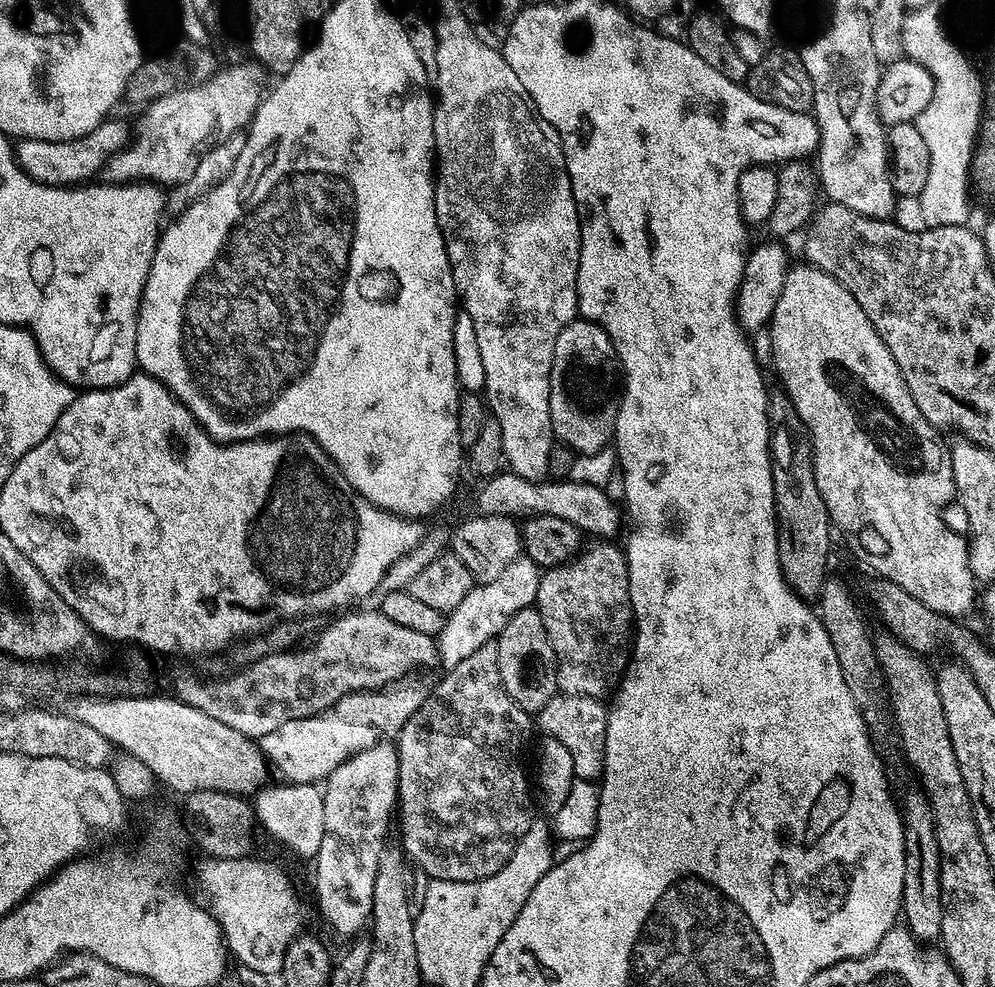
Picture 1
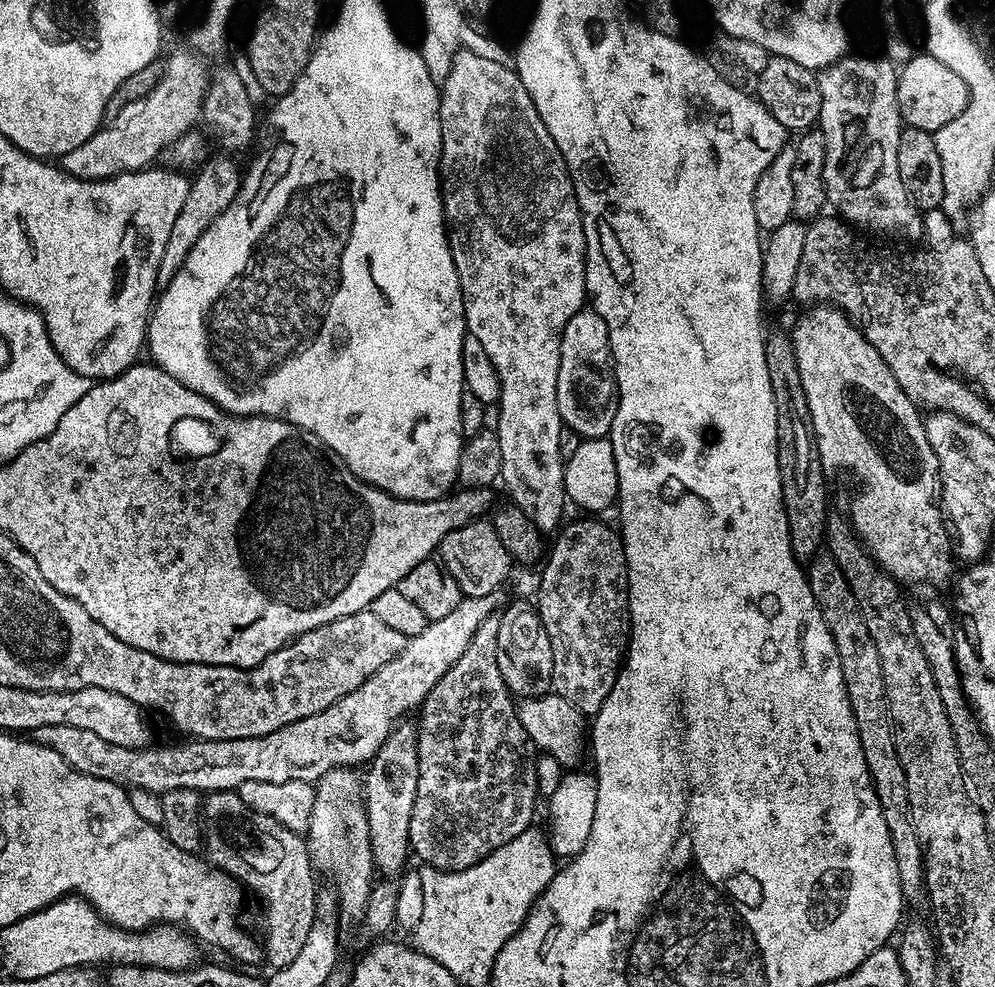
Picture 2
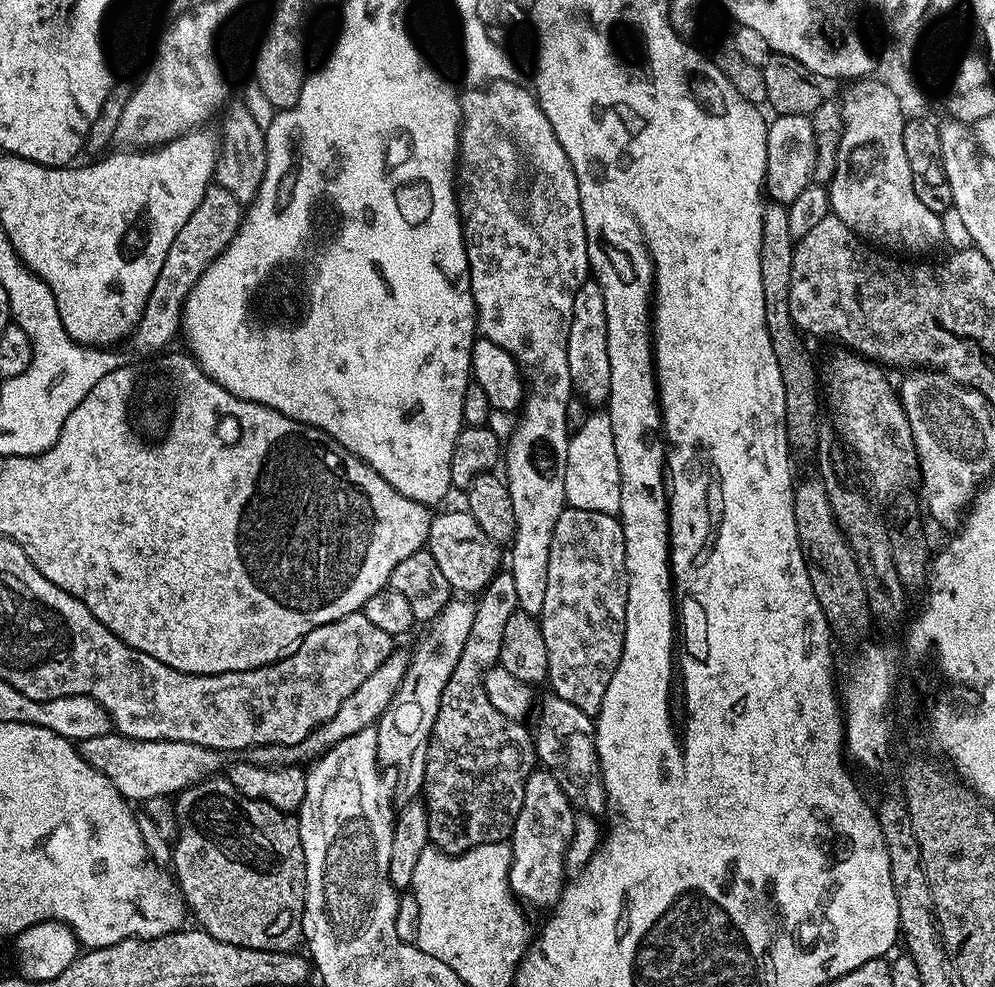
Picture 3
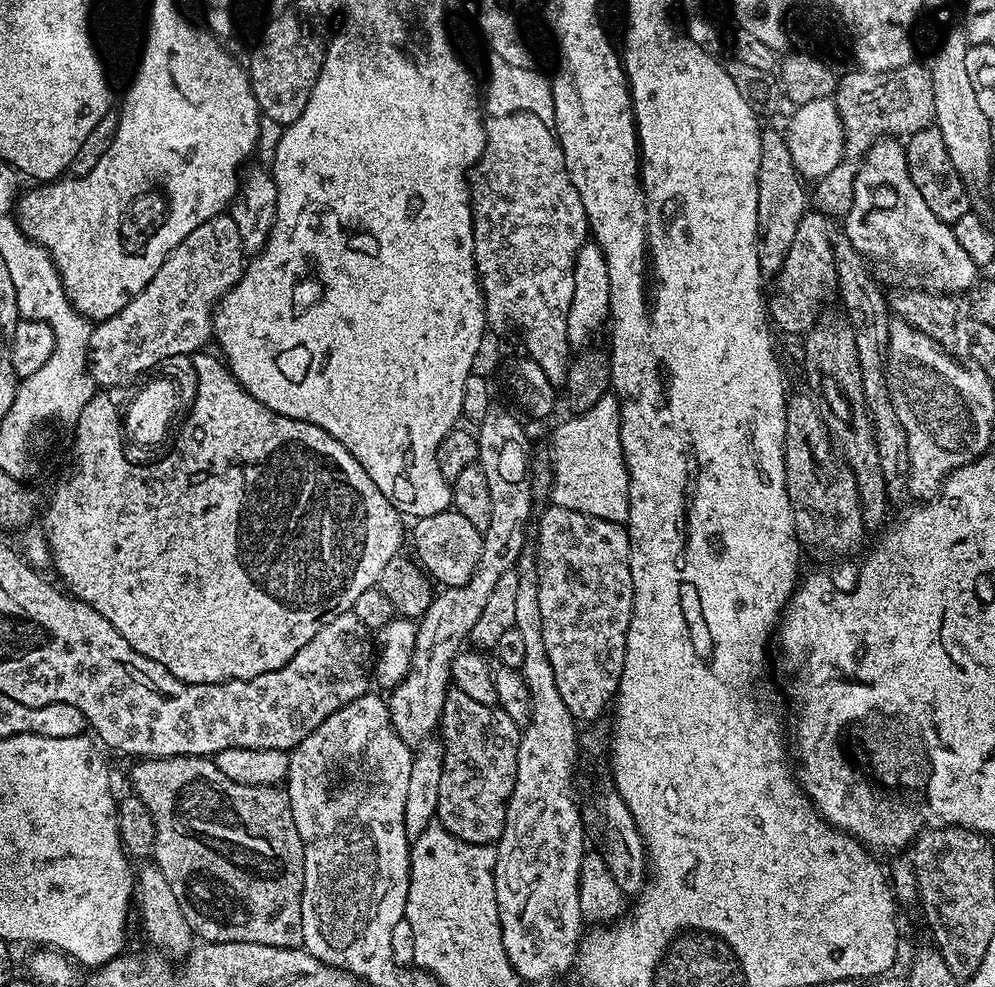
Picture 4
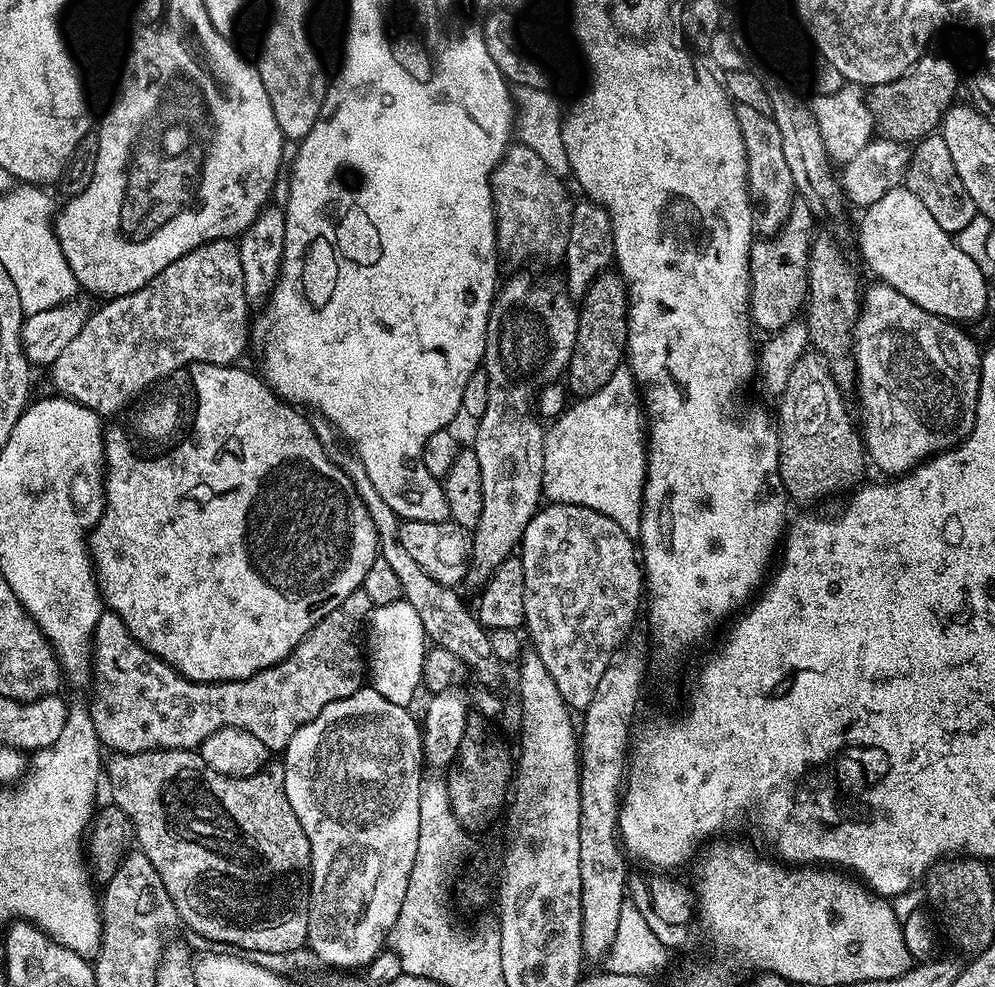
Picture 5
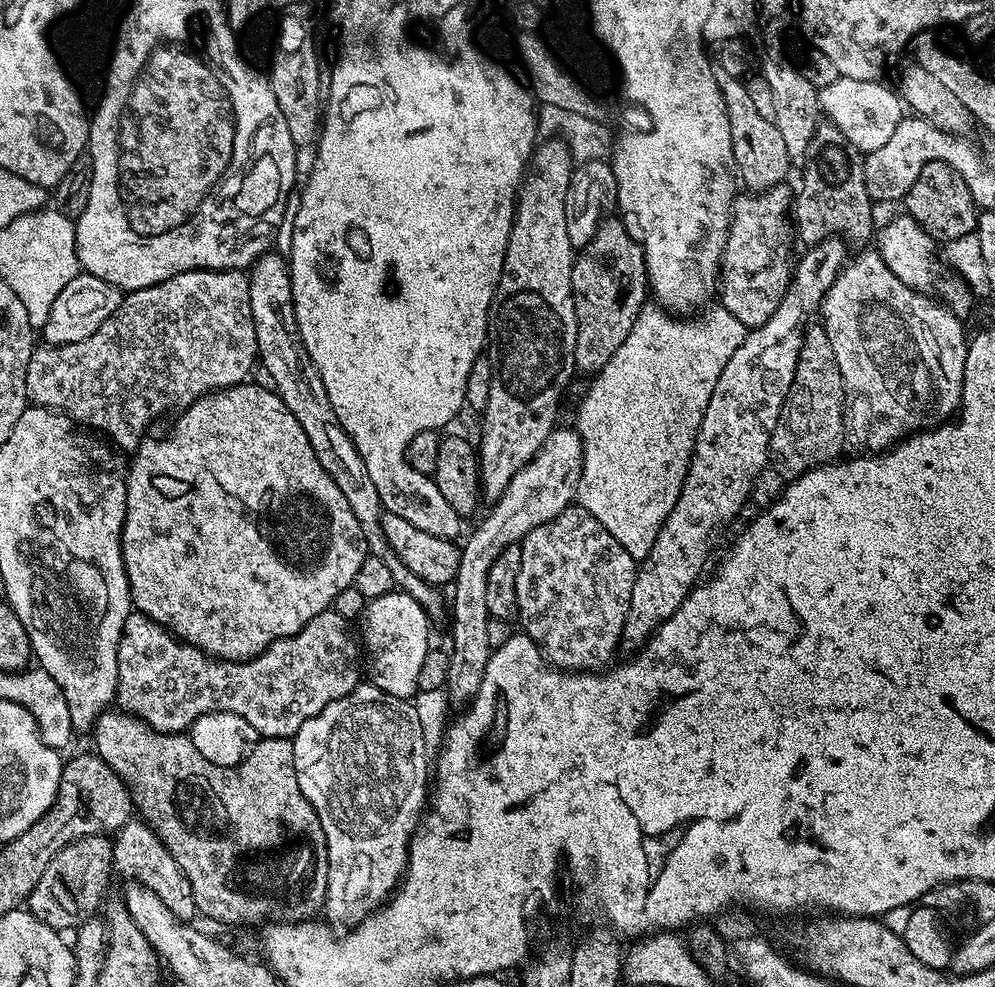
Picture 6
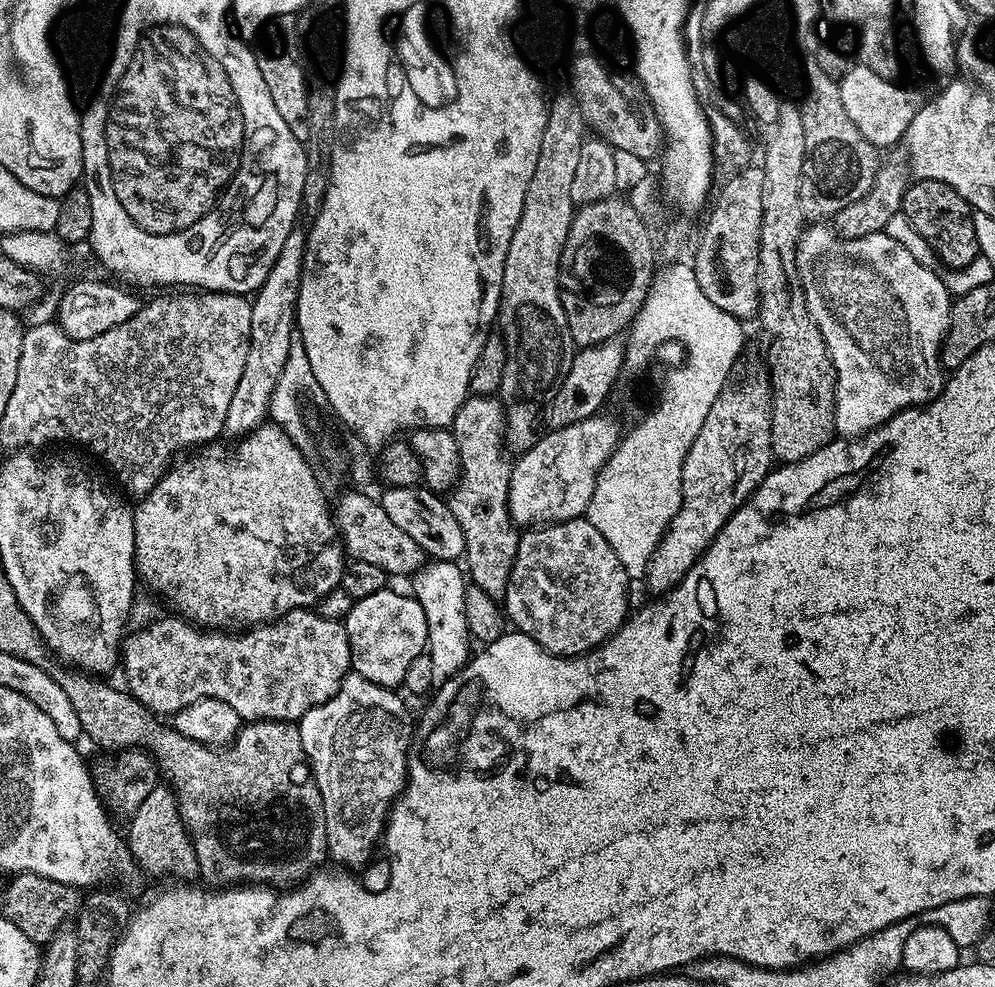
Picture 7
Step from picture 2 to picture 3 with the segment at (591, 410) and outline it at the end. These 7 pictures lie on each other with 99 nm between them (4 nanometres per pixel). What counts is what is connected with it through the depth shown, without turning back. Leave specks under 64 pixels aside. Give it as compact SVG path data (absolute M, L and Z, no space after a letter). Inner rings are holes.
M589 278L574 294L574 310L570 318L570 338L566 346L570 362L573 393L588 406L607 405L610 390L610 354L606 338L606 302L596 281Z

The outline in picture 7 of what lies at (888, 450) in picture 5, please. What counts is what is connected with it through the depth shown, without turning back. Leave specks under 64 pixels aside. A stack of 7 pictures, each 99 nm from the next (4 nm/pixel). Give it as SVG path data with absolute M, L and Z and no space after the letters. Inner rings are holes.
M812 222L805 227L797 246L797 272L800 275L801 288L805 294L806 306L809 308L810 318L817 323L828 347L828 354L836 371L836 431L844 438L859 438L882 426L890 418L894 418L906 408L918 408L929 404L935 396L939 396L946 383L946 372L940 363L940 349L944 346L944 339L950 326L954 296L948 292L941 280L941 273L922 266L906 250L905 246L887 236L885 231L866 234L865 237L842 237L839 231L824 222Z

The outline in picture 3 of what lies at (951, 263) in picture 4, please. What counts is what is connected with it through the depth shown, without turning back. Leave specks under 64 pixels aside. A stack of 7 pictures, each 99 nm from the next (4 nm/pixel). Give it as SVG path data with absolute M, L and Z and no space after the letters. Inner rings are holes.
M873 78L857 79L849 88L852 89L842 99L844 133L837 150L836 169L828 188L831 215L838 217L861 239L886 250L924 252L941 245L944 237L941 215L927 210L914 192L910 162L902 141L907 121L902 116L898 99L890 88Z

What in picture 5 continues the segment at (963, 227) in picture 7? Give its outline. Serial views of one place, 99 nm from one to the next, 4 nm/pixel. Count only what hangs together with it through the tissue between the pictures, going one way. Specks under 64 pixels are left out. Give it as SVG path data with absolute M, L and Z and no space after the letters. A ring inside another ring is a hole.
M940 134L925 136L911 149L906 187L930 210L931 217L938 222L942 230L951 234L962 231L978 213L969 191L962 186L962 180L954 168L954 161L950 158L949 147Z

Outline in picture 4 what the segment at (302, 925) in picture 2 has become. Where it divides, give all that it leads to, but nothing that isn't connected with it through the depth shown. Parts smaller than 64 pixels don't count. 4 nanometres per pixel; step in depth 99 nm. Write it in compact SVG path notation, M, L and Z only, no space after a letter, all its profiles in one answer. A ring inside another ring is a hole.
M162 756L159 758L144 758L132 768L131 791L150 810L154 822L154 838L150 845L151 859L155 861L158 869L162 870L171 893L178 898L179 909L183 917L192 927L193 933L201 941L210 944L222 942L258 942L262 946L278 946L279 948L298 948L303 945L302 938L302 886L304 885L304 843L298 834L298 826L294 826L294 814L290 806L290 798L287 791L280 786L242 786L238 782L230 782L222 770L218 770L215 759L203 756ZM204 868L212 879L216 889L212 896L216 904L224 908L224 912L204 912Z

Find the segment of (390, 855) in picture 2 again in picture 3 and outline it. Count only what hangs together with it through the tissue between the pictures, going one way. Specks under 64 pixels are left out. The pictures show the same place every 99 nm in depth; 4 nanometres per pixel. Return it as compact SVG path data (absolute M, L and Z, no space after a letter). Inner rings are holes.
M453 598L449 600L440 613L427 625L428 628L424 632L424 637L416 644L416 649L411 649L410 659L408 661L408 669L402 678L402 682L398 686L398 690L394 694L394 698L390 702L390 706L386 706L386 710L381 714L378 723L375 725L376 730L376 756L380 759L381 765L385 769L393 768L396 771L396 780L394 776L394 800L397 805L408 804L412 800L417 799L424 786L424 775L426 774L426 754L428 753L428 743L430 742L430 734L434 730L434 718L438 718L438 706L442 702L442 690L446 690L446 682L450 682L450 674L454 674L454 666L458 666L458 658L462 658L462 646L466 646L466 637L470 634L470 626L474 623L474 614L476 613L476 600L472 598Z

